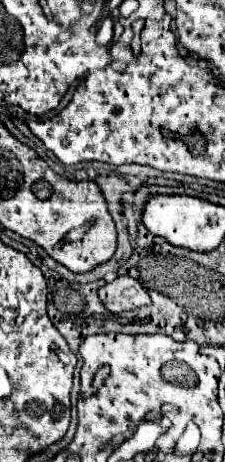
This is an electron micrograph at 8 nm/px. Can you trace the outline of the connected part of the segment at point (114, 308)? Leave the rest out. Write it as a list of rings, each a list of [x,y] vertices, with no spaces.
[[[117,276],[111,284],[101,286],[97,294],[103,306],[113,314],[121,314],[125,310],[145,306],[151,300],[147,290],[141,286],[141,282],[131,276]]]

